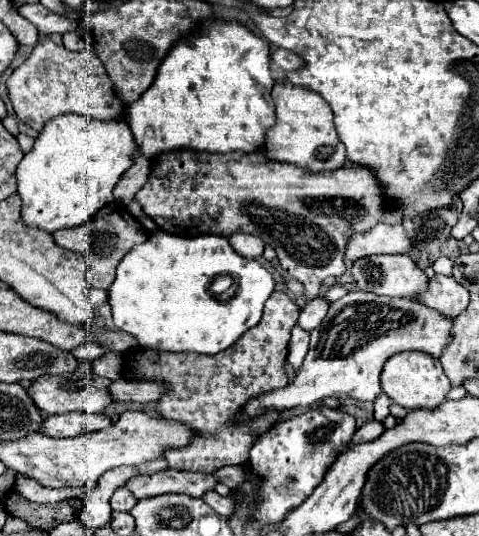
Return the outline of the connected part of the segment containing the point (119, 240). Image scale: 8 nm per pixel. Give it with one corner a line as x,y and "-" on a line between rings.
116,203
116,205
106,205
98,215
94,215
88,223
80,225
80,227
56,231
54,239
60,247
70,249
70,251
78,251
80,255
84,255
84,259
88,263
86,281
90,283
90,287
108,289
110,283
114,281
114,273
116,273
116,267
122,261
122,257
134,245
144,243
148,239
148,235
142,229
142,225
128,213
128,209
120,203

